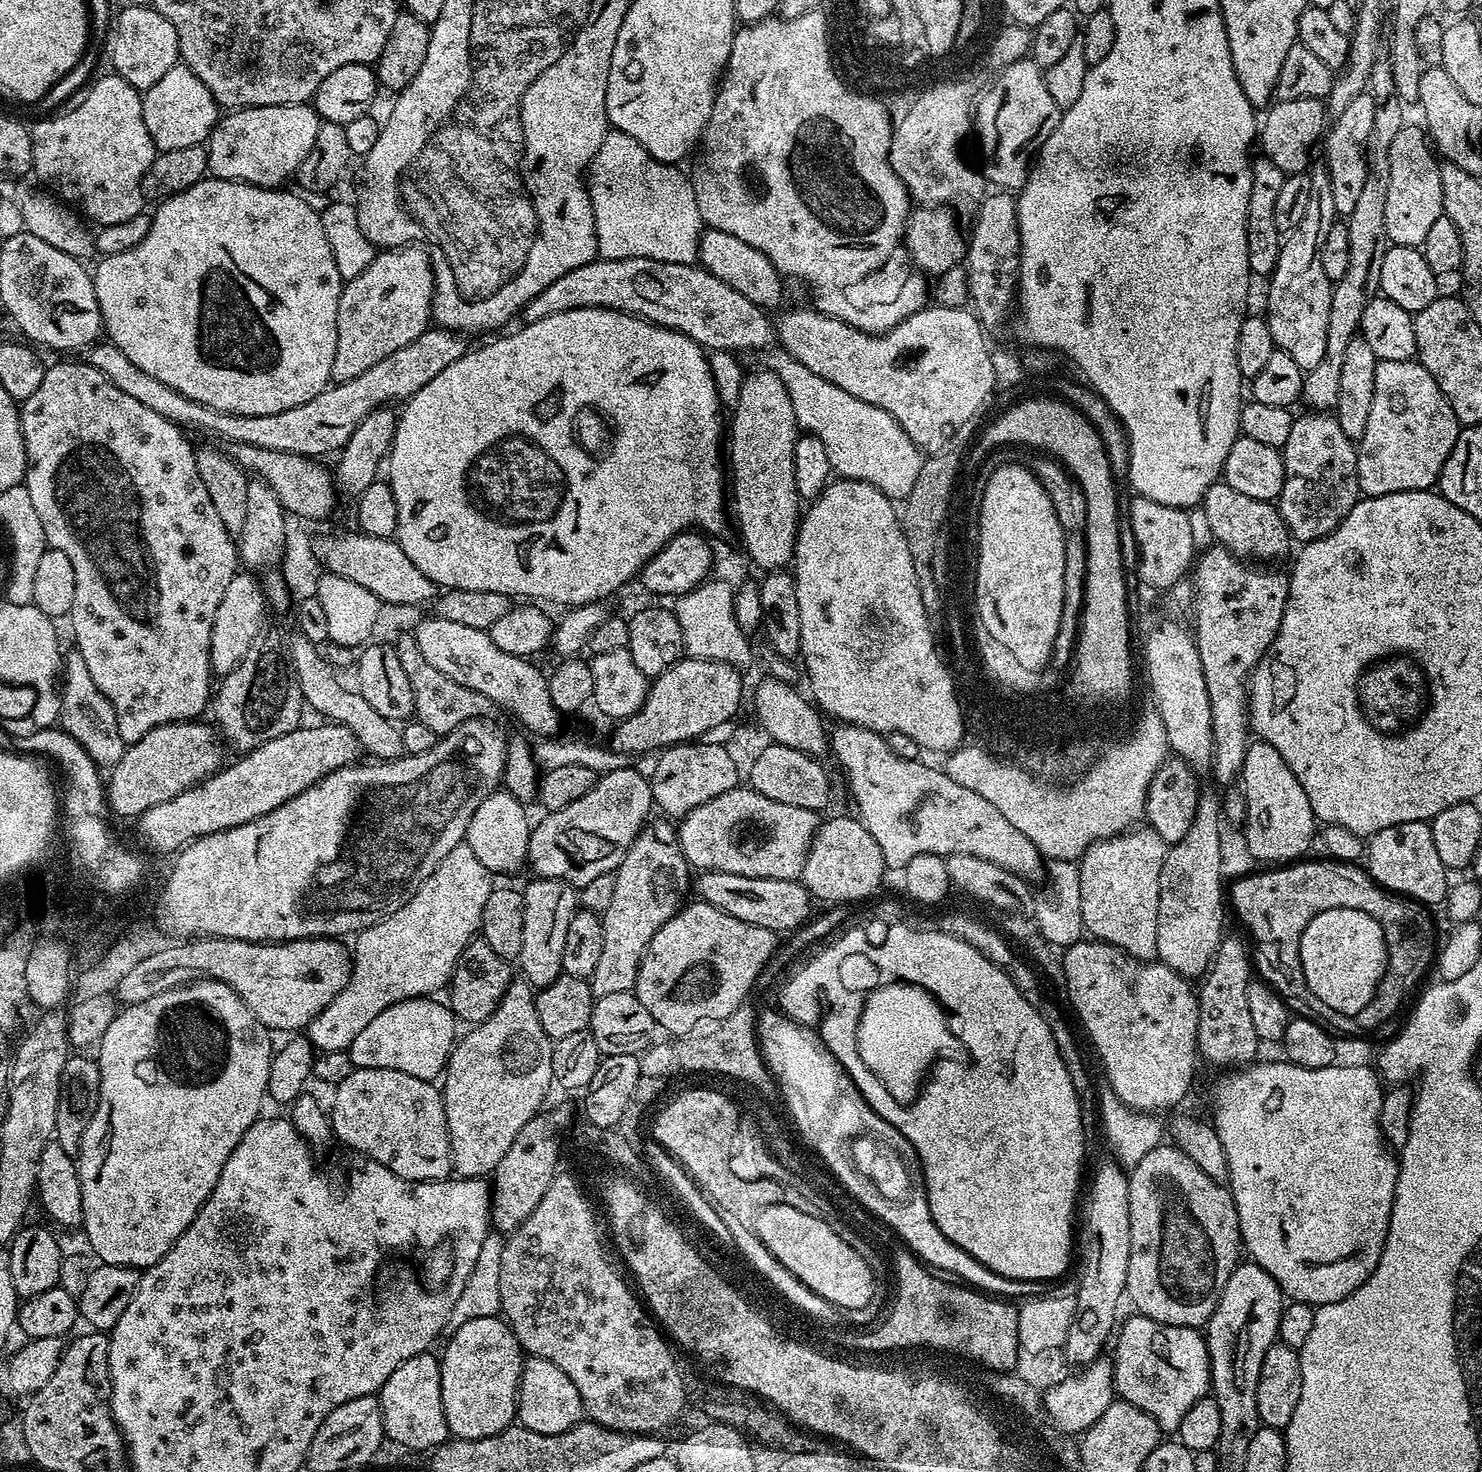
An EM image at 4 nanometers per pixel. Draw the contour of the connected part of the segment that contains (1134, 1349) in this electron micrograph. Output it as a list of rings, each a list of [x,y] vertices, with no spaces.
[[[1132,1314],[1132,1317],[1123,1324],[1124,1321],[1114,1336],[1116,1356],[1114,1355],[1112,1360],[1112,1379],[1115,1395],[1146,1410],[1146,1414],[1150,1414],[1158,1422],[1161,1433],[1179,1433],[1182,1418],[1186,1418],[1186,1410],[1190,1410],[1190,1406],[1194,1406],[1194,1402],[1198,1402],[1203,1396],[1209,1395],[1212,1386],[1212,1367],[1205,1333],[1198,1328],[1183,1328],[1154,1322],[1139,1314]]]

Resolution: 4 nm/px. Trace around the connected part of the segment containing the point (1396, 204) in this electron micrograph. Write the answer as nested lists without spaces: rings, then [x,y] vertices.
[[[1408,122],[1394,134],[1394,142],[1390,142],[1390,186],[1386,190],[1386,234],[1392,244],[1420,248],[1430,226],[1444,215],[1440,165],[1423,127],[1415,128]]]

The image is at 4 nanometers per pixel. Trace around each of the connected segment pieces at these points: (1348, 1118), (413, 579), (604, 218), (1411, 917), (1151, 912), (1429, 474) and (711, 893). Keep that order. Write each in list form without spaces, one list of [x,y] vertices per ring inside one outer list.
[[[1286,1058],[1279,1059],[1268,1060],[1265,1064],[1253,1062],[1239,1070],[1221,1075],[1224,1077],[1217,1082],[1216,1089],[1212,1092],[1210,1123],[1222,1142],[1222,1150],[1226,1150],[1228,1163],[1226,1184],[1234,1198],[1234,1206],[1238,1210],[1238,1226],[1243,1251],[1247,1255],[1248,1252],[1252,1255],[1249,1256],[1251,1263],[1262,1266],[1262,1270],[1266,1270],[1266,1274],[1270,1274],[1270,1278],[1278,1282],[1280,1291],[1289,1301],[1297,1300],[1303,1304],[1319,1306],[1338,1302],[1354,1294],[1354,1290],[1358,1290],[1358,1286],[1362,1286],[1378,1266],[1378,1258],[1384,1249],[1390,1226],[1390,1214],[1396,1197],[1396,1179],[1400,1173],[1400,1166],[1397,1157],[1384,1143],[1384,1135],[1380,1129],[1380,1111],[1385,1089],[1380,1088],[1382,1080],[1375,1067],[1368,1064],[1354,1066],[1351,1062],[1344,1062],[1344,1064],[1337,1062],[1325,1068],[1307,1068],[1291,1064]]]
[[[359,530],[351,531],[345,536],[316,536],[316,556],[325,573],[340,575],[356,582],[363,589],[370,590],[385,605],[401,604],[408,608],[411,604],[431,605],[435,601],[438,585],[426,578],[426,574],[422,574],[422,570],[418,570],[418,566],[414,566],[410,558],[406,558],[402,546],[395,539],[374,538]]]
[[[615,130],[606,134],[586,172],[588,197],[594,210],[596,251],[603,259],[650,258],[658,262],[697,263],[702,233],[698,198],[694,198],[691,179],[680,170],[675,164],[656,160],[630,134]]]
[[[1305,859],[1303,862],[1292,862],[1287,866],[1276,866],[1271,870],[1256,870],[1249,875],[1237,879],[1230,888],[1230,908],[1236,911],[1236,916],[1248,927],[1254,945],[1254,968],[1271,987],[1280,985],[1280,960],[1300,960],[1300,939],[1306,930],[1308,921],[1314,919],[1331,908],[1349,908],[1362,910],[1362,914],[1370,914],[1378,926],[1382,926],[1382,938],[1386,942],[1388,961],[1384,967],[1382,978],[1378,982],[1378,990],[1374,998],[1354,1018],[1354,1024],[1360,1028],[1380,1028],[1404,1003],[1412,991],[1417,991],[1416,983],[1433,967],[1434,957],[1438,951],[1438,936],[1432,925],[1432,916],[1427,907],[1409,896],[1401,896],[1399,892],[1391,892],[1381,888],[1363,867],[1356,864],[1341,864],[1331,859]]]
[[[1140,826],[1131,829],[1127,832],[1120,833],[1117,836],[1112,836],[1110,839],[1098,840],[1091,844],[1081,856],[1078,864],[1079,872],[1079,886],[1080,886],[1080,908],[1083,929],[1092,935],[1095,939],[1103,940],[1104,943],[1112,944],[1116,948],[1122,949],[1128,955],[1134,957],[1136,960],[1143,960],[1145,962],[1153,961],[1156,955],[1157,948],[1157,924],[1158,924],[1158,894],[1161,893],[1161,872],[1162,862],[1165,861],[1165,856],[1168,853],[1168,845],[1165,841],[1158,837],[1156,831],[1147,826]]]
[[[1415,359],[1402,362],[1379,361],[1374,370],[1374,403],[1370,406],[1370,418],[1366,418],[1366,434],[1358,442],[1357,454],[1357,482],[1360,484],[1360,492],[1364,496],[1381,496],[1382,494],[1394,494],[1395,492],[1422,492],[1431,489],[1439,481],[1440,471],[1444,469],[1446,458],[1450,458],[1450,450],[1454,450],[1454,442],[1458,442],[1458,434],[1461,430],[1458,418],[1454,418],[1454,410],[1450,410],[1450,402],[1442,394],[1438,382]]]
[[[701,871],[700,876],[695,877],[694,892],[697,892],[699,899],[703,903],[714,906],[718,910],[722,910],[726,914],[730,914],[734,918],[742,918],[742,922],[750,922],[750,926],[762,926],[766,930],[777,934],[791,934],[796,929],[802,927],[803,924],[813,915],[813,901],[808,895],[808,891],[804,889],[799,879],[783,880],[782,878],[746,878],[742,874],[726,874],[725,872],[705,872]]]

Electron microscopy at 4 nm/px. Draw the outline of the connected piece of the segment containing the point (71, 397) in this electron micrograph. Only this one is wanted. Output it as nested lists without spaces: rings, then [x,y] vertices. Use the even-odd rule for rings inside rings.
[[[76,358],[47,365],[38,390],[19,405],[22,438],[28,459],[24,485],[26,490],[30,490],[30,498],[42,521],[48,547],[62,550],[62,554],[70,558],[70,566],[74,566],[74,602],[70,613],[72,636],[76,639],[74,648],[82,654],[82,662],[86,662],[86,670],[90,670],[94,686],[98,686],[98,690],[102,690],[102,694],[106,694],[106,698],[114,706],[114,714],[118,718],[118,734],[125,745],[129,745],[138,742],[158,726],[203,717],[204,707],[207,704],[209,707],[214,696],[210,630],[214,626],[214,610],[218,610],[218,602],[222,602],[222,594],[226,594],[230,578],[234,578],[238,571],[238,544],[233,533],[222,526],[222,518],[218,518],[218,510],[214,510],[214,502],[210,502],[210,494],[206,494],[202,478],[198,478],[194,444],[184,437],[185,429],[162,418],[162,414],[154,414],[150,406],[142,406],[142,402],[130,398],[130,394],[118,390],[118,386],[114,386],[114,382],[110,382],[106,374],[102,374],[102,370],[94,370],[94,366],[72,359]]]

